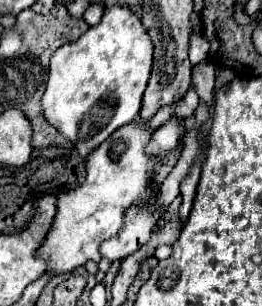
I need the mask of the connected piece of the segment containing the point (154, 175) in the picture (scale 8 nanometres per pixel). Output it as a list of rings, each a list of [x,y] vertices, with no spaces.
[[[138,117],[128,125],[122,125],[104,141],[104,145],[96,147],[92,157],[86,159],[86,181],[70,191],[58,195],[58,213],[54,225],[40,247],[38,255],[48,259],[48,269],[60,273],[72,271],[74,267],[84,265],[94,259],[100,261],[98,247],[102,241],[116,237],[124,227],[126,209],[138,205],[144,195],[154,195],[162,181],[172,173],[178,163],[184,145],[178,145],[170,153],[160,153],[152,157],[146,153],[146,145],[150,143],[156,127],[148,127],[148,121]]]

